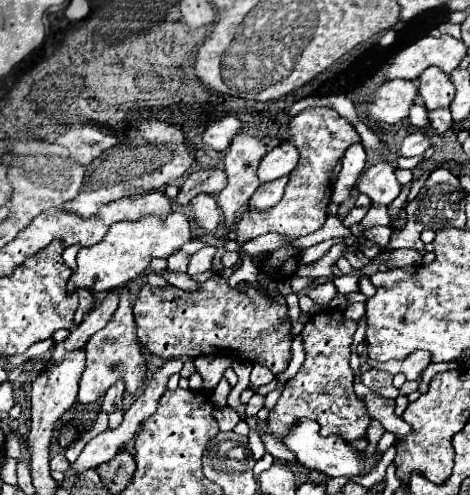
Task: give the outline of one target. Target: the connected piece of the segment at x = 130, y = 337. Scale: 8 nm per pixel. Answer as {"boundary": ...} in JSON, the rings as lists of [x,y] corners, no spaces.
{"boundary":[[[119,289],[119,299],[121,299],[121,303],[119,303],[115,315],[111,317],[111,321],[107,323],[107,327],[101,329],[99,333],[95,333],[85,345],[87,367],[81,375],[79,397],[77,397],[81,403],[97,401],[117,379],[123,379],[127,391],[131,395],[137,395],[145,387],[147,379],[163,363],[157,357],[147,357],[147,353],[143,353],[143,349],[139,349],[139,343],[135,341],[135,321],[133,321],[133,307],[129,301],[129,291]]]}

